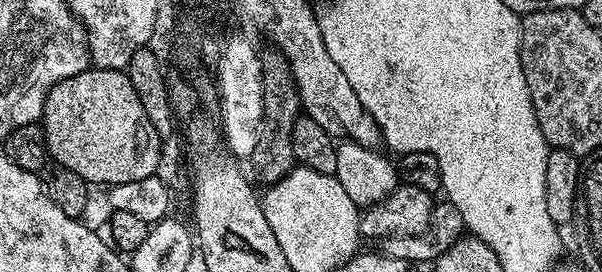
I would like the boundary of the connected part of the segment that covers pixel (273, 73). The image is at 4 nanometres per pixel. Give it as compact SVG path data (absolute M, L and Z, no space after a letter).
M267 48L261 51L262 59L262 95L264 96L264 116L260 124L260 140L256 144L256 152L252 152L249 165L254 165L258 173L259 183L273 184L278 179L288 176L295 169L294 153L292 152L292 124L303 113L300 92L294 83L288 60L280 50Z

